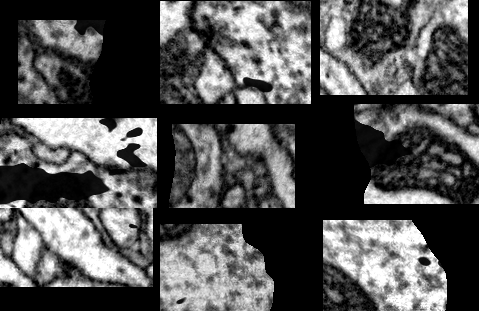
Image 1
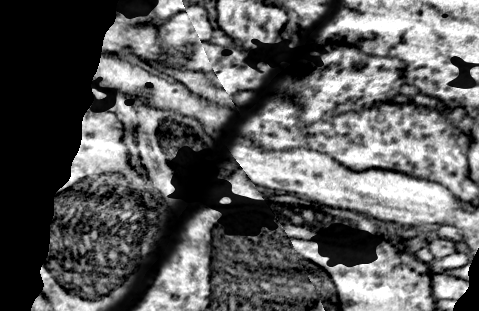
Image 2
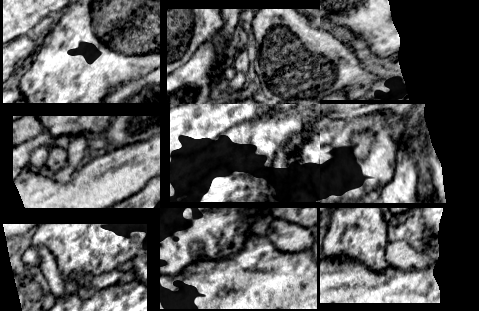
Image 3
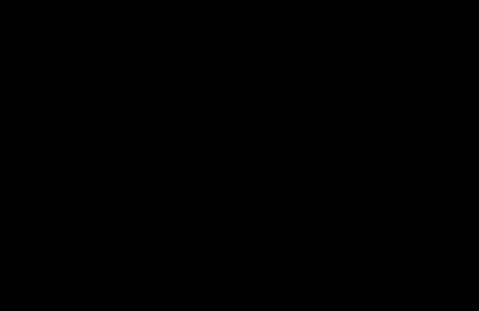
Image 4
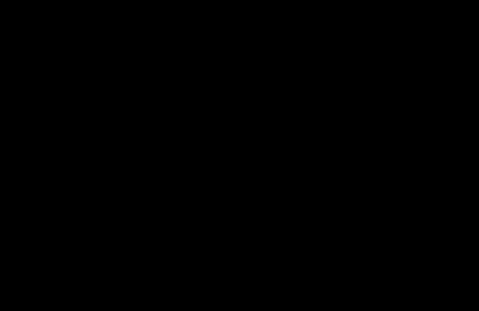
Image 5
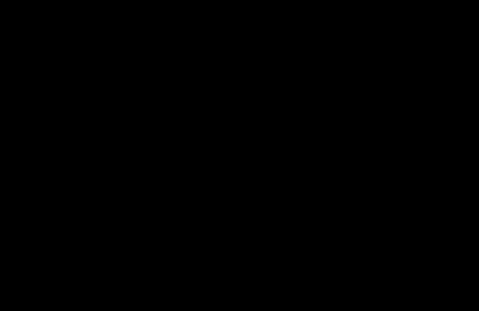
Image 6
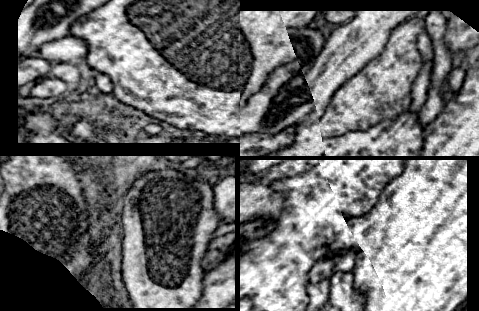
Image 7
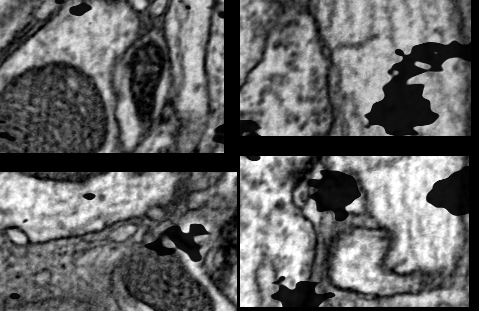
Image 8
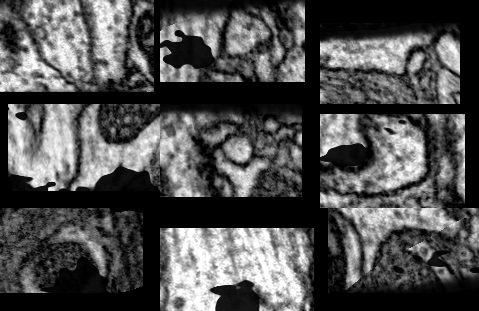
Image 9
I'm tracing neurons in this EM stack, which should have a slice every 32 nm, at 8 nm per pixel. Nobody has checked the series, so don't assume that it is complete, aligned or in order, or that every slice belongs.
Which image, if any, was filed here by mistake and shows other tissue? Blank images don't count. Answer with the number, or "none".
1

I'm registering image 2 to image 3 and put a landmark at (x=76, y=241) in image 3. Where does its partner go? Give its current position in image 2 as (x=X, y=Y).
(x=438, y=156)

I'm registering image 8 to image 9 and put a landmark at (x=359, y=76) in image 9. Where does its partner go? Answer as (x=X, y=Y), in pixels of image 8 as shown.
(x=73, y=239)

